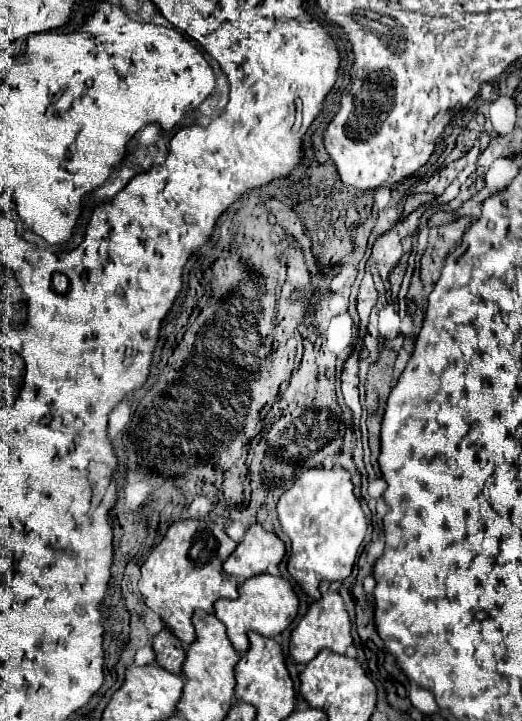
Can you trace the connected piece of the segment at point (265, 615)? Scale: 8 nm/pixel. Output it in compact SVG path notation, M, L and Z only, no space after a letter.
M269 573L255 575L239 585L239 599L219 599L215 603L215 617L219 617L221 623L227 627L227 637L231 639L233 647L239 653L245 653L249 649L249 631L257 631L265 637L275 637L281 631L285 631L299 611L299 597L293 591L291 583L283 577L273 577Z

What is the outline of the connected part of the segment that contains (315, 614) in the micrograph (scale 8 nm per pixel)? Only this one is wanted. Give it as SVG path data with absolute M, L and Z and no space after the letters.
M323 581L319 591L321 591L321 599L317 599L309 607L307 615L299 621L299 625L291 633L289 653L297 663L309 663L313 659L313 655L319 653L321 649L329 649L329 651L335 651L335 653L345 653L347 647L353 643L351 619L349 619L349 613L345 609L345 603L343 603L341 595L331 589L329 581Z

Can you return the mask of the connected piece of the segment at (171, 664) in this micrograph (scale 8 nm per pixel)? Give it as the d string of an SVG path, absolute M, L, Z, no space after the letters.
M163 629L159 635L155 635L153 649L157 653L157 663L163 669L167 669L171 673L177 673L177 675L183 673L185 651L183 651L181 641L169 629Z

